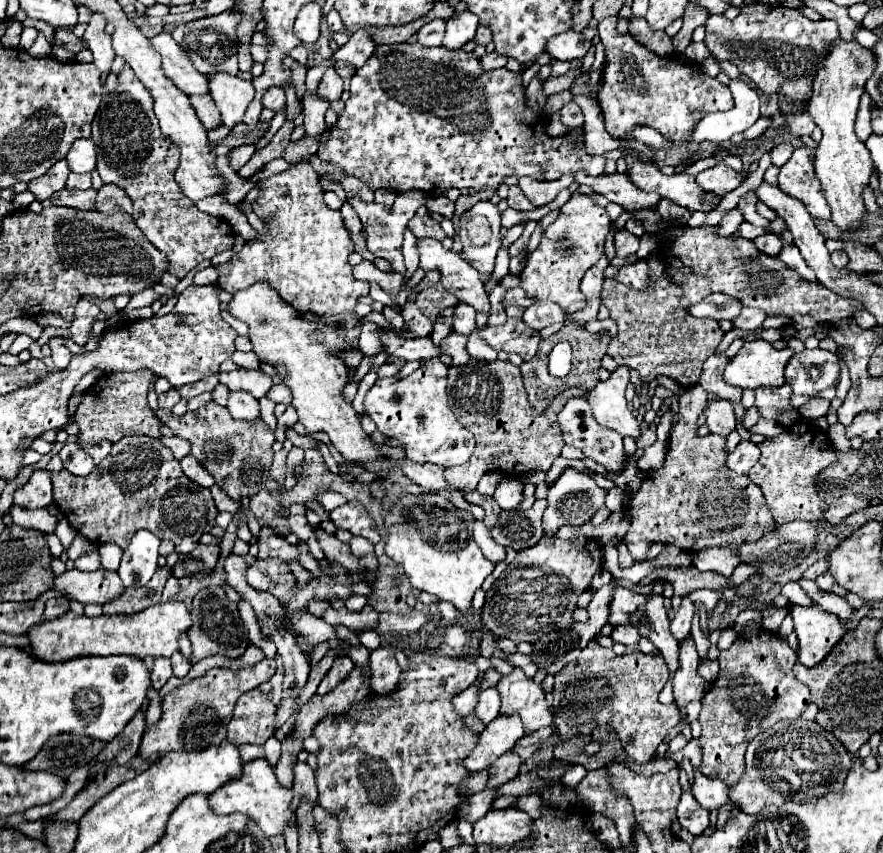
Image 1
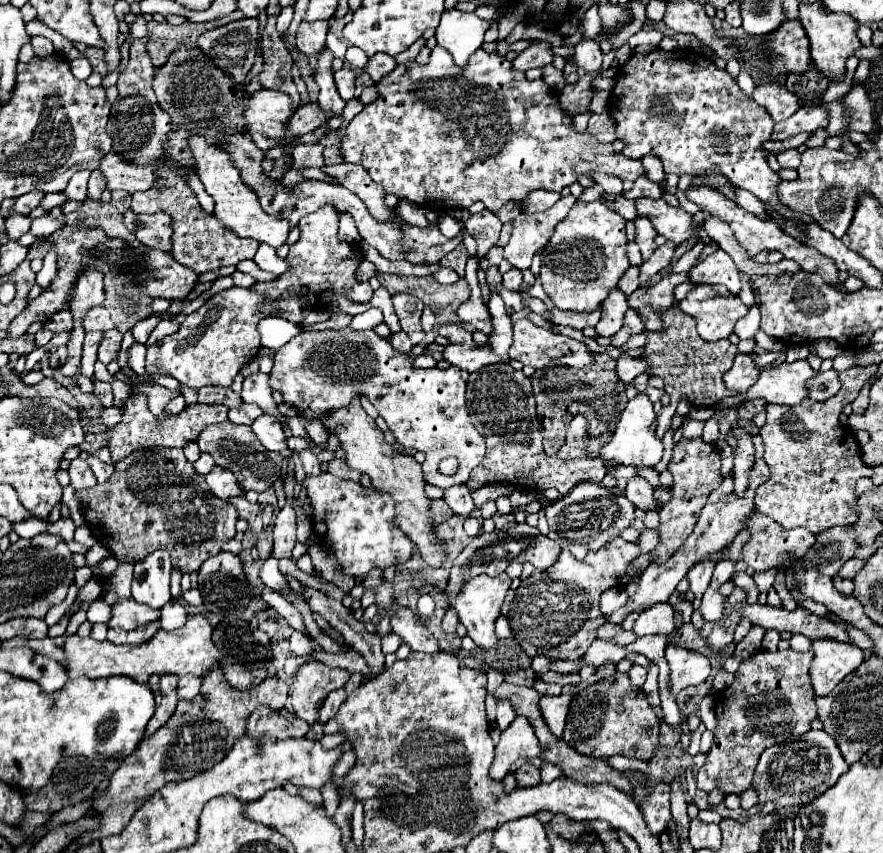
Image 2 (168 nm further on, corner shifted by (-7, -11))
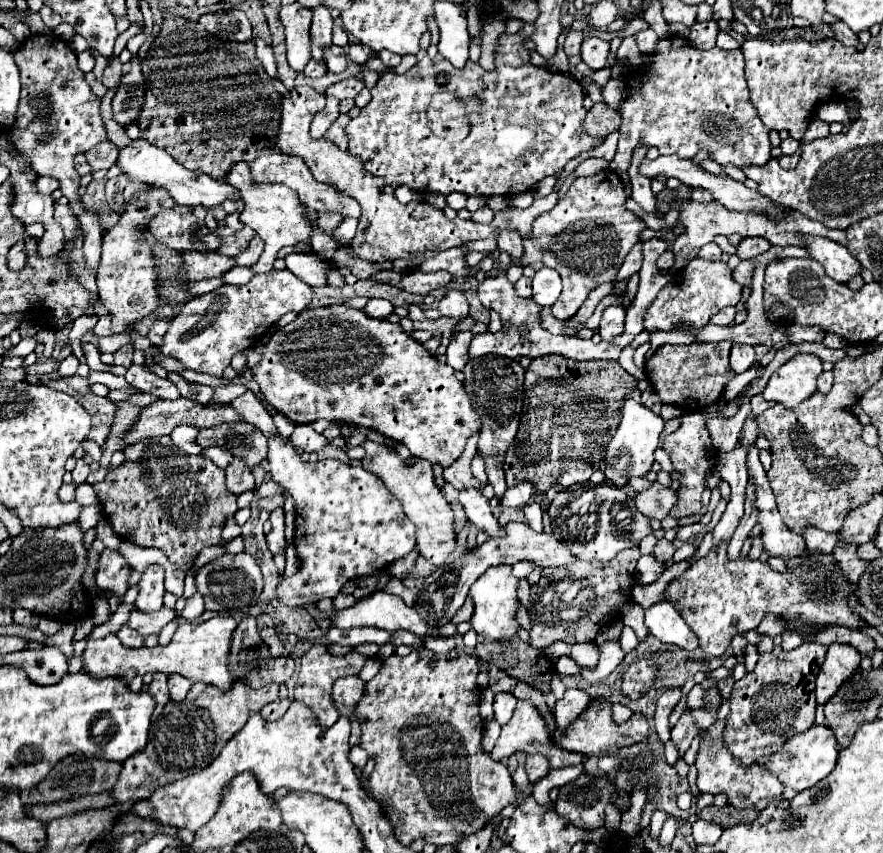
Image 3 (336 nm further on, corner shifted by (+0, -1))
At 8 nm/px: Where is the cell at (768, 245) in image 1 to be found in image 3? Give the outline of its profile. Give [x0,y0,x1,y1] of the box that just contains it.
[738,237,770,259]

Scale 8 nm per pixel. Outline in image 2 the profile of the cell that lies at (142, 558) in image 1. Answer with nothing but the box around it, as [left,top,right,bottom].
[133,551,171,609]

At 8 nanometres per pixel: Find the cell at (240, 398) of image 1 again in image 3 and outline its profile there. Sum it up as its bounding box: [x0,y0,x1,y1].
[268,433,416,607]

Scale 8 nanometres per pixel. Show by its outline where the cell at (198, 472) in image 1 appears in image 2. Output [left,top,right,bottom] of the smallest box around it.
[205,467,245,499]

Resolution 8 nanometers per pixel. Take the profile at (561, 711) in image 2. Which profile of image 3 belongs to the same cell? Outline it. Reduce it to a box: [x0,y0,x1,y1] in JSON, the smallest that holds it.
[554,689,592,729]

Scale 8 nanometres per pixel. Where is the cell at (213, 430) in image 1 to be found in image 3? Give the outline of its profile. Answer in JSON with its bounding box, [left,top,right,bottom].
[196,423,268,469]

